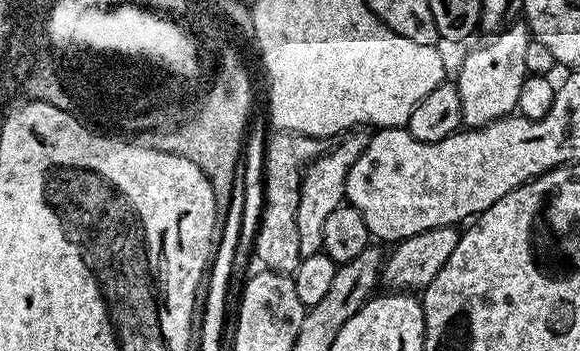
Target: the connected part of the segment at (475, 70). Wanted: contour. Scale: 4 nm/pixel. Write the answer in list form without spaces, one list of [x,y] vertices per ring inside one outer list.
[[[518,20],[498,34],[490,34],[482,46],[477,46],[461,62],[461,71],[455,77],[455,85],[461,100],[461,121],[466,127],[480,128],[498,122],[501,118],[510,117],[519,104],[519,92],[523,89],[523,80],[527,77],[526,53],[527,44],[531,41],[528,26]]]

